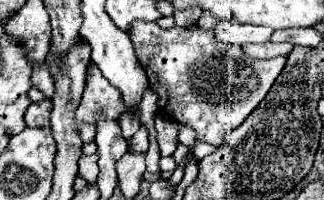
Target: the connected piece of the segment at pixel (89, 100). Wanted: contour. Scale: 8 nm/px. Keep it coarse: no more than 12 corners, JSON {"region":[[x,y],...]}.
{"region":[[97,72],[87,76],[81,104],[81,122],[95,124],[99,110],[109,118],[123,112],[121,96]]}

